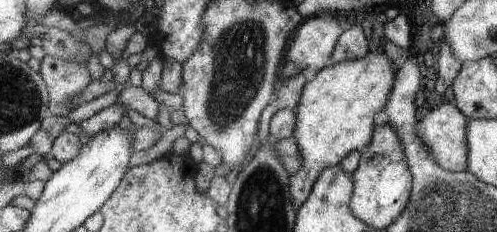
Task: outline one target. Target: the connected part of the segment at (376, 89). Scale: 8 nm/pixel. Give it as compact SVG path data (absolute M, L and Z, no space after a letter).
M370 40L370 52L364 58L358 58L352 62L338 62L330 68L324 66L322 70L318 70L318 76L302 88L300 102L294 110L296 126L294 126L294 134L292 134L296 138L298 152L302 156L300 170L294 176L290 176L290 198L294 198L296 208L300 208L306 202L306 198L312 194L312 186L318 180L322 170L326 170L330 166L338 166L342 162L342 158L346 158L346 154L350 154L354 150L364 150L370 144L374 130L376 130L372 118L376 112L386 108L390 94L394 90L396 76L398 76L398 62L392 64L384 56L384 50L380 50L376 46L376 42Z

